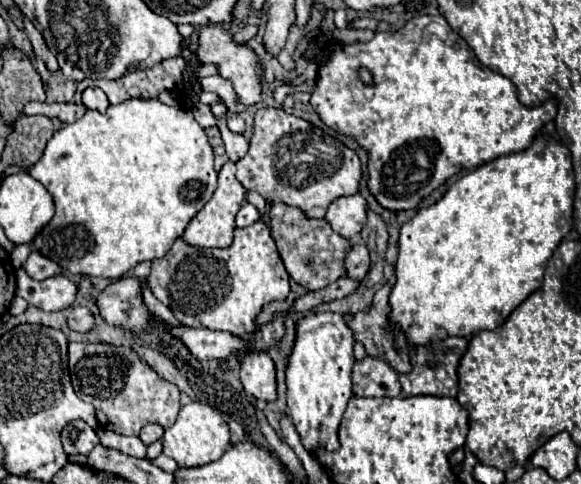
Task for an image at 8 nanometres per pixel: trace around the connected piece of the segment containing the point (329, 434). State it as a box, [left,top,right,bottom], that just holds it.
[286,314,354,450]

